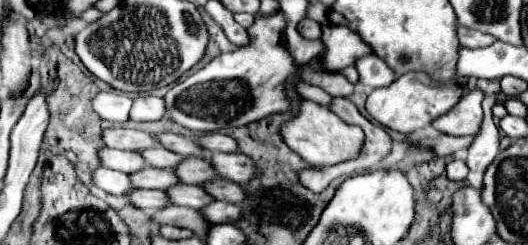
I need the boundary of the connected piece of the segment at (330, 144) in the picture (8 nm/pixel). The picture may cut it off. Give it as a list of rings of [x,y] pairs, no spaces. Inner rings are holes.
[[[305,100],[301,104],[299,114],[281,128],[281,136],[291,150],[295,150],[307,164],[313,164],[313,166],[333,166],[333,164],[341,164],[345,160],[357,158],[365,142],[365,134],[359,126],[351,126],[343,122],[327,106],[319,106],[311,100]]]

